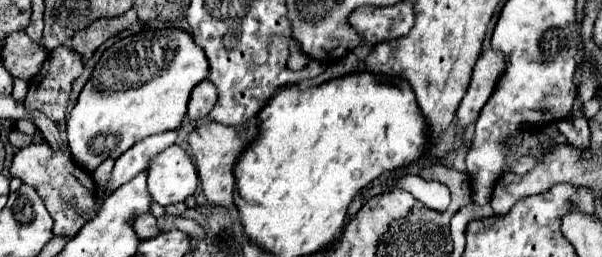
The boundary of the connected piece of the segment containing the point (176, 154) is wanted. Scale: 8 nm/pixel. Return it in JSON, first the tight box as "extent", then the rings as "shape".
{"extent":[148,146,198,206],"shape":[[[170,146],[148,164],[148,192],[154,202],[170,206],[184,202],[198,190],[198,174],[192,158],[180,146]]]}

